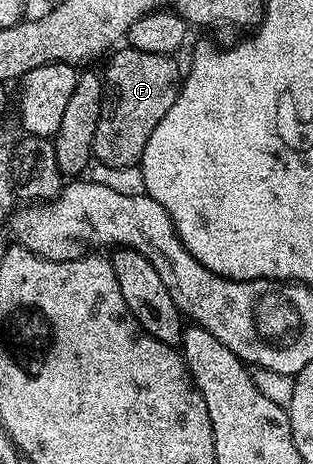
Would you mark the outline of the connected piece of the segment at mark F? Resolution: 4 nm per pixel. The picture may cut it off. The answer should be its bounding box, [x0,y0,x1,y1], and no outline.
[93,45,183,167]

